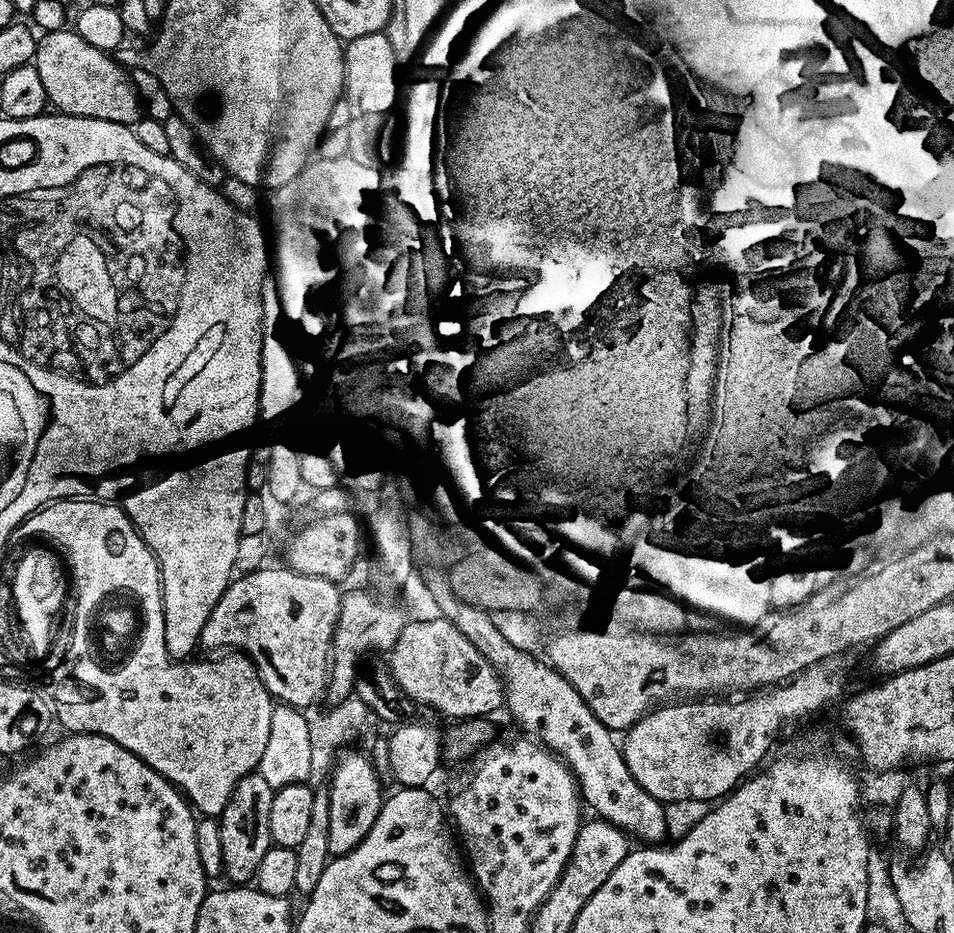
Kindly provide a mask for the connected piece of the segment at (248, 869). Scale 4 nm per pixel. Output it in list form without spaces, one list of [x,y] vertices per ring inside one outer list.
[[[257,771],[242,777],[232,791],[226,810],[218,818],[222,836],[222,858],[224,859],[224,876],[233,885],[244,886],[255,877],[258,862],[262,862],[266,850],[273,847],[270,838],[270,802],[273,789]]]

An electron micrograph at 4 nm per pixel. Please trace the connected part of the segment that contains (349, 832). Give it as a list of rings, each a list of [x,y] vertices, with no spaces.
[[[356,752],[343,756],[335,761],[330,773],[330,783],[326,788],[330,806],[330,850],[333,857],[353,852],[364,841],[386,799],[385,793],[380,793],[380,780],[366,757],[359,756]]]

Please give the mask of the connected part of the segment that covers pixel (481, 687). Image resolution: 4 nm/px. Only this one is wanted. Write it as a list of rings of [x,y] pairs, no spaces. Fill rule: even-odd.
[[[435,618],[436,620],[416,620],[413,622],[405,623],[404,629],[402,630],[402,634],[398,634],[398,642],[394,642],[394,646],[392,647],[391,652],[387,653],[386,660],[388,660],[388,665],[386,665],[387,671],[390,673],[393,681],[401,682],[400,680],[404,680],[404,684],[408,687],[408,696],[413,700],[416,704],[421,704],[424,708],[433,708],[436,712],[441,712],[444,716],[449,716],[452,722],[461,722],[468,721],[473,718],[488,718],[491,712],[501,711],[502,705],[505,703],[504,699],[504,685],[500,678],[500,673],[496,671],[495,668],[492,667],[490,661],[488,661],[481,652],[472,645],[470,640],[466,638],[464,634],[453,624],[450,623],[449,620],[445,620],[443,618]]]

